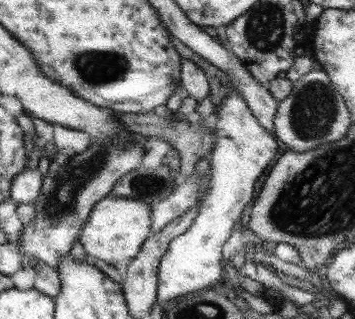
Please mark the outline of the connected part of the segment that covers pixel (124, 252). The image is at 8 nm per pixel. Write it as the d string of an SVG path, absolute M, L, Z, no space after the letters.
M107 195L99 200L78 234L79 243L83 246L87 258L91 256L110 266L122 268L136 256L142 242L150 234L150 211L150 206L131 198Z

